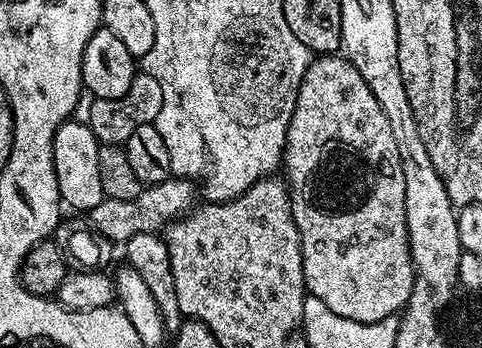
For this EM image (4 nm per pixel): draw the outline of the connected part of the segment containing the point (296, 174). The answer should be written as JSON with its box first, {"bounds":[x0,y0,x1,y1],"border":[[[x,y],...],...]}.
{"bounds":[284,55,414,323],"border":[[[318,55],[304,71],[304,79],[298,88],[296,103],[292,111],[292,119],[286,132],[284,150],[284,180],[290,191],[290,206],[294,222],[302,244],[302,262],[304,263],[304,279],[309,296],[320,299],[328,311],[336,311],[336,315],[344,315],[344,319],[352,319],[356,323],[376,323],[386,317],[393,317],[405,310],[414,286],[414,264],[410,258],[408,243],[408,227],[404,215],[404,171],[400,163],[400,151],[396,151],[396,139],[392,139],[392,127],[388,127],[388,115],[380,111],[380,103],[376,103],[376,95],[368,91],[368,83],[360,76],[360,71],[352,67],[342,55]]]}

